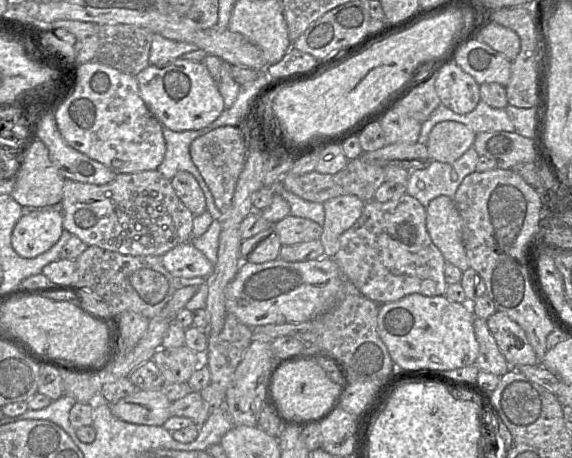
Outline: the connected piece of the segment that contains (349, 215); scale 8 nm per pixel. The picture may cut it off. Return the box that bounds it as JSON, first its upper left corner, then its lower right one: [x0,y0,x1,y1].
[320,195,365,258]

